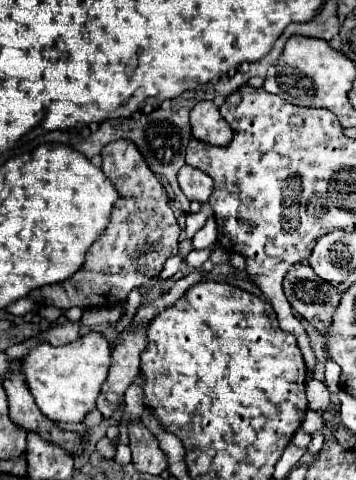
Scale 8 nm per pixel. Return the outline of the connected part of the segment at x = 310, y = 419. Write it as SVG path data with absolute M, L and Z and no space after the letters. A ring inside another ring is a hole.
M307 410L306 419L304 419L302 427L304 427L308 433L314 433L316 429L324 429L324 427L326 427L326 423L324 423L324 419L322 419L322 415L320 415L320 413Z

